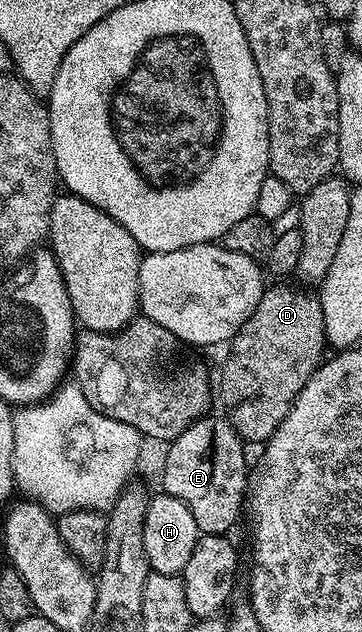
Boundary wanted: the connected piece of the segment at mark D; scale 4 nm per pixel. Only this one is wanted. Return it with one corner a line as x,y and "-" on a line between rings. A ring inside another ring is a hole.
275,282
263,293
257,310
239,327
236,336
231,337
226,349
227,361
223,364
223,381
218,381
217,392
223,395
223,404
227,407
226,419
230,420
240,440
248,445
259,444
271,439
289,414
297,394
309,382
309,378
324,359
327,335
323,329
323,311
318,295
311,296
306,287
290,288
287,282

